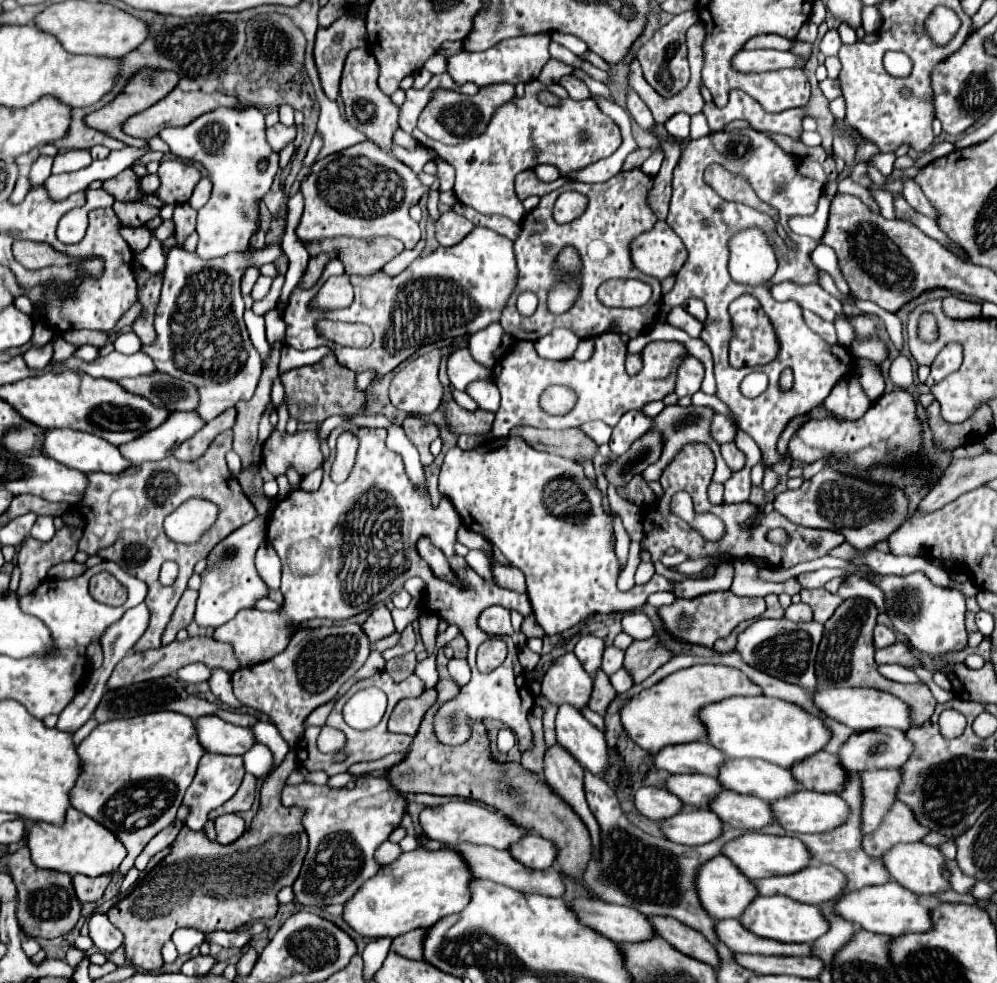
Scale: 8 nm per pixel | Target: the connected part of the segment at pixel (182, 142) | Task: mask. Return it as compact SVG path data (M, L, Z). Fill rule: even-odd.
M255 107L243 109L215 109L187 127L163 129L159 137L169 145L179 159L201 163L213 183L209 201L199 209L197 253L203 259L223 257L233 251L247 251L251 237L259 229L259 201L271 189L273 177L279 169L279 153L275 153L265 139L265 119ZM261 157L269 159L265 173L257 171Z

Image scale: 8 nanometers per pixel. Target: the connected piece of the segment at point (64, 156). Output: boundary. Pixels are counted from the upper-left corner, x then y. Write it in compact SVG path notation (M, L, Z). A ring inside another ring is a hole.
M65 151L57 153L55 163L53 163L53 175L67 173L67 171L79 171L91 165L91 155L89 151Z

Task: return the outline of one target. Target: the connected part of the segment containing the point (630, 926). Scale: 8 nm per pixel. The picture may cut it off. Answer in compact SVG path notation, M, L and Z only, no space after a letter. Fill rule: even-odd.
M579 897L573 903L573 911L581 921L615 943L641 943L655 937L651 919L637 909L611 905L601 899Z

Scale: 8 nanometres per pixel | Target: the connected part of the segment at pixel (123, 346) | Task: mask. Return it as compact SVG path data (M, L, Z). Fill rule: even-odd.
M125 331L115 337L113 345L115 345L115 351L119 351L123 355L131 355L141 349L141 339L133 331Z

